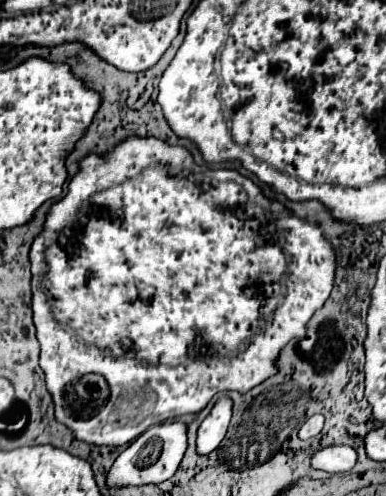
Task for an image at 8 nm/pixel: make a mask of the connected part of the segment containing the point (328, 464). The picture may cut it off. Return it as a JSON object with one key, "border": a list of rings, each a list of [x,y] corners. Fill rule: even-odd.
{"border":[[[331,445],[313,455],[311,465],[327,473],[347,473],[357,463],[357,451],[349,445]]]}

